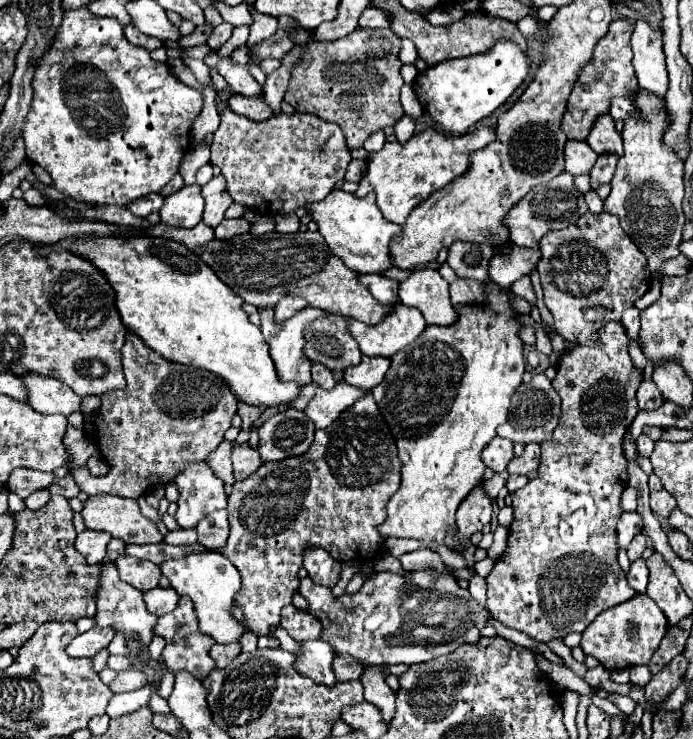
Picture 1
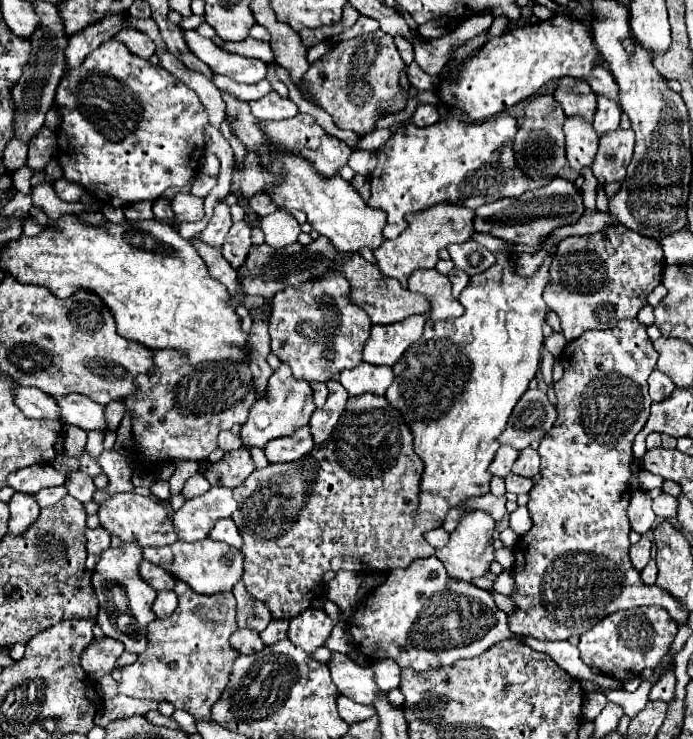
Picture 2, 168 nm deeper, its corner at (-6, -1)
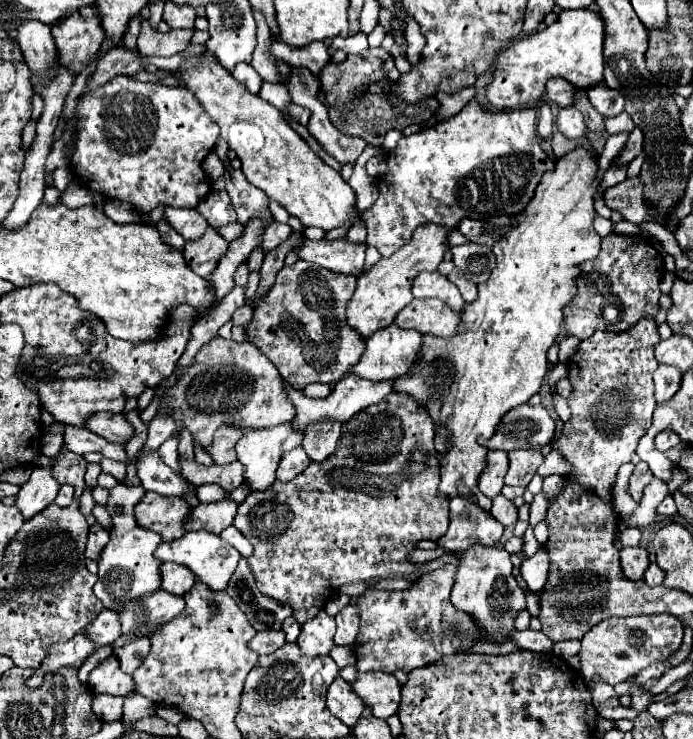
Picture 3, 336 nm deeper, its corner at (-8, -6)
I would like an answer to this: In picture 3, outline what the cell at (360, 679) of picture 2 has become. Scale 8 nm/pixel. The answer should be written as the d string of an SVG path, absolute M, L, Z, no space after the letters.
M385 672L357 674L357 680L351 686L363 698L363 702L373 710L377 718L387 720L389 716L397 714L401 684L393 674L385 674Z

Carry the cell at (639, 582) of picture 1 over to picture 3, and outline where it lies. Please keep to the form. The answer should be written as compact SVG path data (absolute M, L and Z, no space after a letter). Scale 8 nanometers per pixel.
M651 564L651 566L645 570L645 582L647 582L649 586L657 586L657 584L661 584L663 578L665 578L665 572L663 572L657 564Z

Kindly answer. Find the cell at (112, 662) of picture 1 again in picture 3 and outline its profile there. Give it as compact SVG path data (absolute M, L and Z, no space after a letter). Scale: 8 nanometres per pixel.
M137 638L135 642L131 642L127 646L115 648L115 656L119 660L121 670L131 674L135 668L139 668L143 658L149 654L149 648L151 648L151 644L149 644L147 638Z

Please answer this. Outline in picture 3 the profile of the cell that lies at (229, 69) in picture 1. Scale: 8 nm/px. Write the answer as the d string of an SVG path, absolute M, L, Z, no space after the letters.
M239 64L239 66L235 66L235 70L233 70L231 74L233 74L235 80L239 80L241 84L245 84L251 94L257 94L257 92L259 92L263 80L261 80L261 76L253 70L253 66L249 66L249 64Z

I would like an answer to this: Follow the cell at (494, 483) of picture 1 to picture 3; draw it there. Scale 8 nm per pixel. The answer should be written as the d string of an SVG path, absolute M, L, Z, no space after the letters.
M451 498L451 522L437 546L447 552L463 552L475 544L493 546L503 536L503 526L489 512L473 506L465 498Z

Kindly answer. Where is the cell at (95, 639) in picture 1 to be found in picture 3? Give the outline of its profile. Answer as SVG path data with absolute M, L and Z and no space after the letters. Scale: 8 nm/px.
M107 658L89 674L89 688L95 694L111 694L125 698L135 692L135 682L131 676L119 670L117 658Z

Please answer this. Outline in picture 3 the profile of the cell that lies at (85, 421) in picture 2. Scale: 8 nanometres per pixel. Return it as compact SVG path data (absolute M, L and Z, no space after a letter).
M111 412L93 414L87 420L87 428L91 428L91 432L99 434L101 438L105 438L107 442L113 442L113 444L125 444L135 434L133 426L127 422L127 418L123 414L111 414Z

